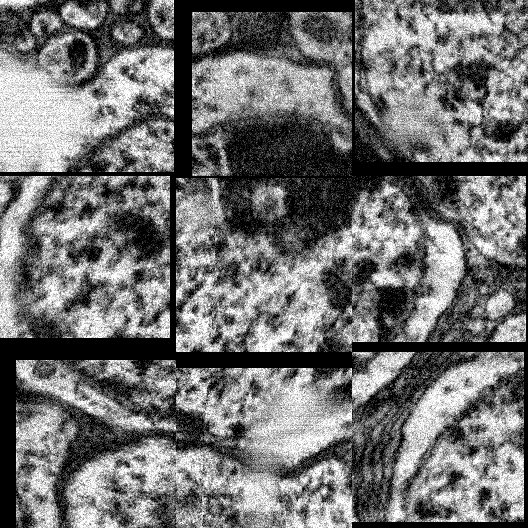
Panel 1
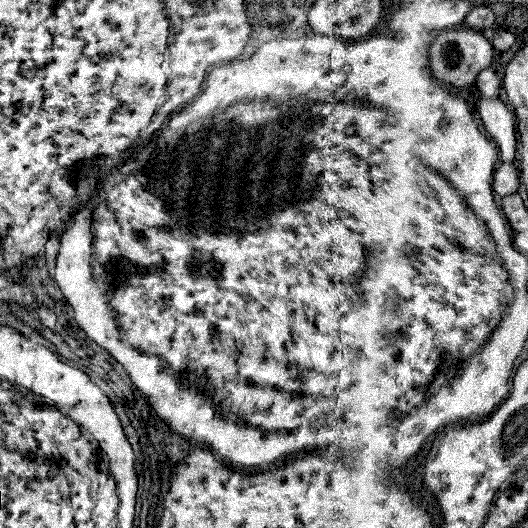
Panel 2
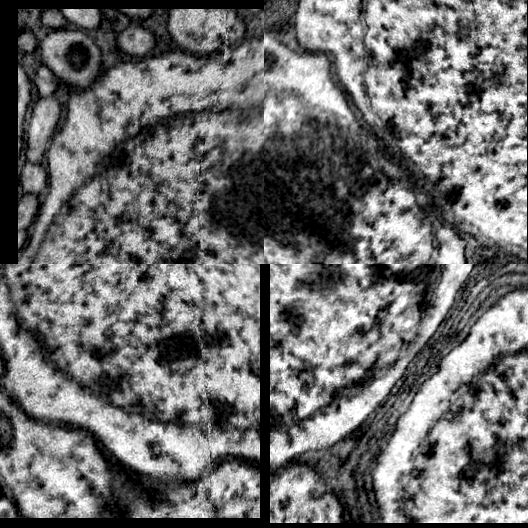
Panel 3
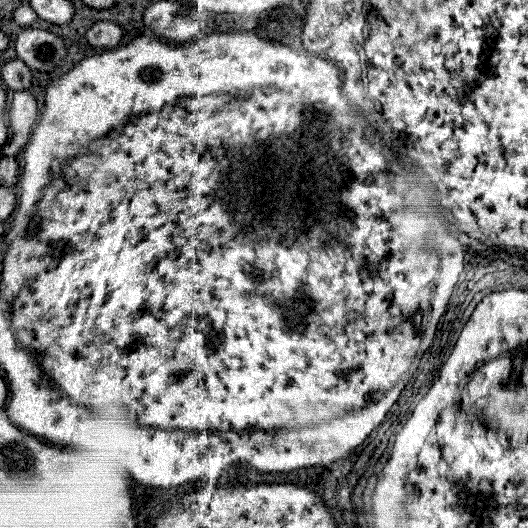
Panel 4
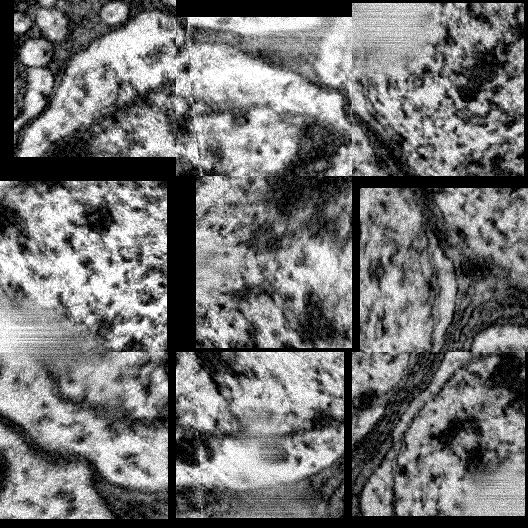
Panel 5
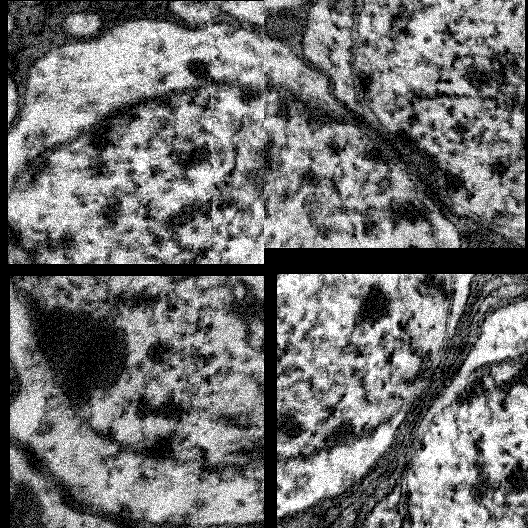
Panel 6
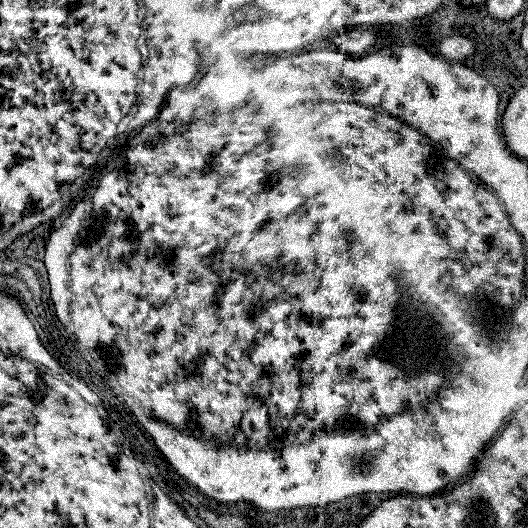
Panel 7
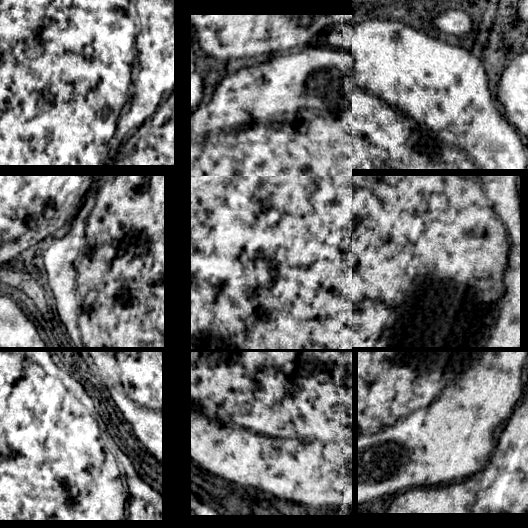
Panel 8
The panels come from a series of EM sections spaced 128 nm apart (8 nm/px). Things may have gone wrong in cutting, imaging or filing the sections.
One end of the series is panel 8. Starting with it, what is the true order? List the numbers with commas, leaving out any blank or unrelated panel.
8, 7, 6, 5, 4, 3, 2, 1

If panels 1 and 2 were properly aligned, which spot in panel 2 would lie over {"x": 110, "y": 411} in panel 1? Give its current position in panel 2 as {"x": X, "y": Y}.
{"x": 419, "y": 416}

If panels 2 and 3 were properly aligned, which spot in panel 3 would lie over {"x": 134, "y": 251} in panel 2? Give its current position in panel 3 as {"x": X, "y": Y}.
{"x": 386, "y": 263}

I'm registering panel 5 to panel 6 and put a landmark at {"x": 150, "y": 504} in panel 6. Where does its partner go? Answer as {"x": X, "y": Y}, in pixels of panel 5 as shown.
{"x": 144, "y": 479}

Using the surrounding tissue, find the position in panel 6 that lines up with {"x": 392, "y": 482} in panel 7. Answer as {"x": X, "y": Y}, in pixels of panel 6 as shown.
{"x": 116, "y": 508}

